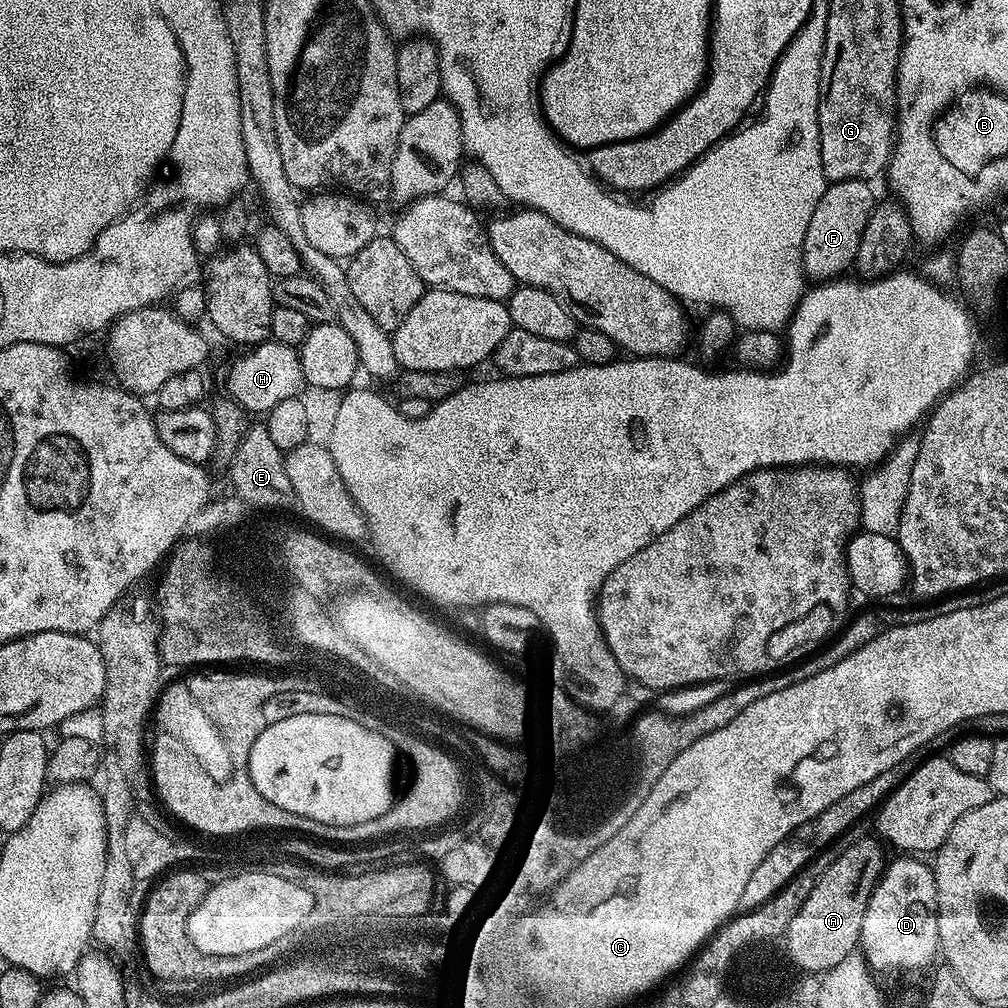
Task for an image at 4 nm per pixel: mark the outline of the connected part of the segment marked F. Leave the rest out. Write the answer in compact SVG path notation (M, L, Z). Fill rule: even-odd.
M837 180L829 183L818 206L814 206L810 226L806 228L804 274L809 281L835 280L843 277L847 273L844 271L855 265L862 234L878 203L878 197L872 193L872 186L867 180Z

